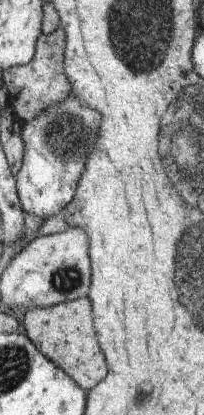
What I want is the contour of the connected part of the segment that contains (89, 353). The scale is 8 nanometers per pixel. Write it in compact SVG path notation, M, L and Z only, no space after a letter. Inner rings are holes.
M78 298L50 307L30 307L24 315L25 334L38 351L63 369L74 381L88 391L100 383L106 373L106 359L100 351L90 300Z

